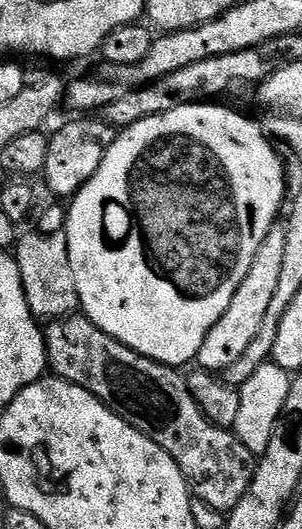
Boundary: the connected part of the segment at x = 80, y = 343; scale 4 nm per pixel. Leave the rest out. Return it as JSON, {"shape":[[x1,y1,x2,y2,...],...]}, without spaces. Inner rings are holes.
{"shape":[[85,316,62,317,48,326,47,361,54,377,85,388,121,420,169,452,198,501,200,498,205,505,222,512,229,512,241,501,253,480,257,458,234,432,213,425,204,416,197,400,189,396,186,377,178,369,133,352,133,348,101,332]]}

